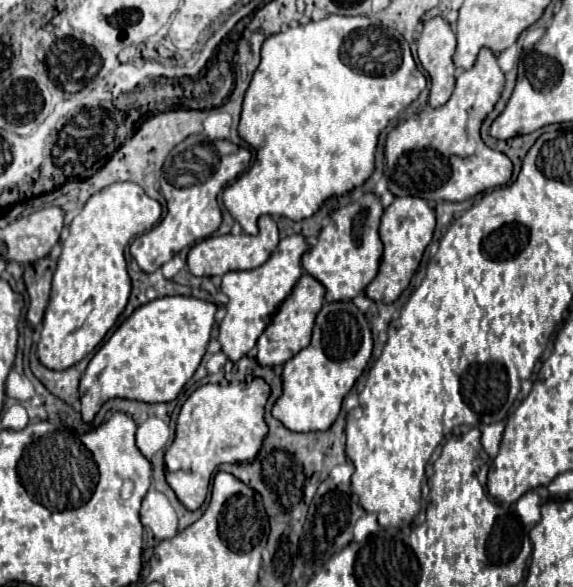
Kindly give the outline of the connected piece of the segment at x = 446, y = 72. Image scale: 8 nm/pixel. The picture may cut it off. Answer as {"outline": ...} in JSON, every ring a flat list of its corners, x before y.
{"outline":[[433,17,429,21,423,23,423,31,421,37,417,39,417,55,419,61,423,65,423,69,429,73,431,77,431,89,429,89,429,107,439,107,443,105,455,87,455,65,453,65,453,53,455,53,455,33,451,29,451,25,443,19,443,17]]}

